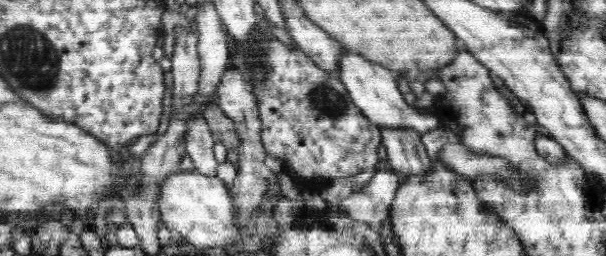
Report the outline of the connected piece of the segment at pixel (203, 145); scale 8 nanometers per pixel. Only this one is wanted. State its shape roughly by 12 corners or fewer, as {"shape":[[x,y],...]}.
{"shape":[[202,115],[186,121],[185,150],[203,175],[215,176],[213,135]]}

